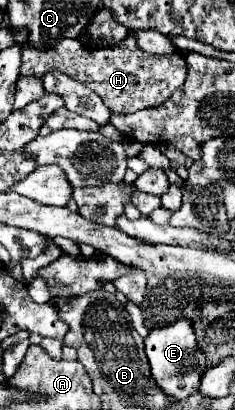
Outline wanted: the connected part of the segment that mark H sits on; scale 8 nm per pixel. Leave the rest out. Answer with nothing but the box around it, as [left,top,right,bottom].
[20,36,186,114]

